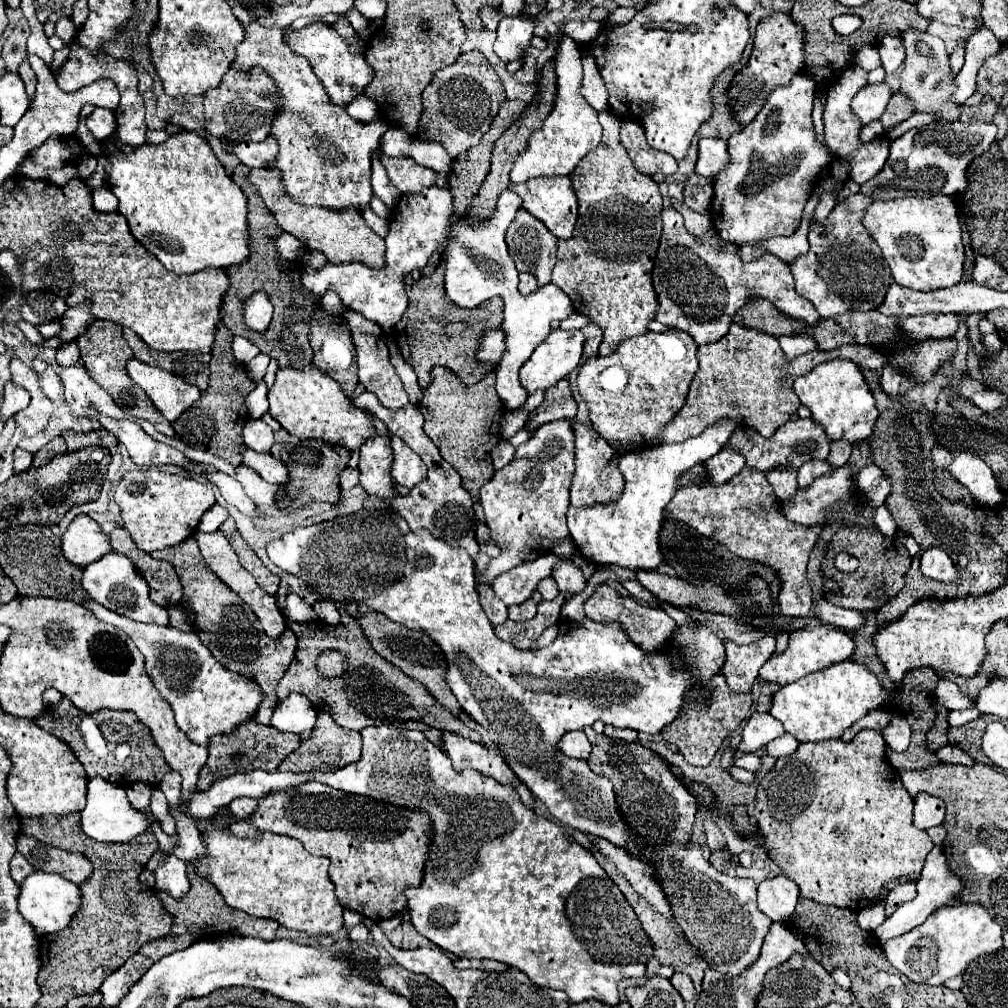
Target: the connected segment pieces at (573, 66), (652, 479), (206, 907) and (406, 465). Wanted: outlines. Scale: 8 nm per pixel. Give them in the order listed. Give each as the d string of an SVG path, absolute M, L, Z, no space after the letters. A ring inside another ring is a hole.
M556 37L556 75L558 75L558 93L552 113L546 117L542 129L532 133L528 149L516 159L510 173L512 185L520 185L530 177L538 175L570 175L578 161L592 149L598 147L602 137L602 127L598 123L598 111L582 97L582 61L580 61L578 43L570 37Z
M722 421L722 425L714 425L700 437L692 437L684 443L666 443L650 447L646 451L624 453L620 457L620 471L626 479L626 487L616 503L568 509L570 535L584 559L596 566L614 564L630 567L634 571L656 571L662 563L662 555L658 549L658 531L664 517L664 507L678 489L678 479L684 475L684 471L704 463L708 457L714 457L724 447L734 429L736 423Z
M188 861L188 879L190 879L190 893L184 897L184 899L172 899L170 895L166 893L158 893L156 891L156 897L164 903L166 911L174 915L174 925L172 925L172 935L182 935L182 933L188 933L188 931L196 931L198 935L202 933L202 929L206 927L216 927L218 931L236 931L240 935L252 935L252 937L260 937L264 941L272 941L274 935L276 935L276 929L278 929L278 921L272 921L272 919L256 919L244 911L238 911L238 909L232 909L226 905L226 901L220 897L220 893L214 889L212 883L208 883L204 877L196 875L194 873L194 861Z
M392 437L392 451L394 451L392 477L396 479L396 483L404 487L414 487L416 483L424 481L426 477L424 461L400 437Z

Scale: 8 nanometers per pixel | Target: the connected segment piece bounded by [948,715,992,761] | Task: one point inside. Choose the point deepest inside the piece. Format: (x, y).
(967, 737)

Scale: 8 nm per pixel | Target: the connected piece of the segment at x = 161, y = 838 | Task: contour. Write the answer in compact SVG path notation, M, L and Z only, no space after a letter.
M158 822L152 823L150 826L150 830L154 833L158 841L159 849L164 851L164 853L166 854L170 854L172 847L176 845L176 835L171 837L164 833Z

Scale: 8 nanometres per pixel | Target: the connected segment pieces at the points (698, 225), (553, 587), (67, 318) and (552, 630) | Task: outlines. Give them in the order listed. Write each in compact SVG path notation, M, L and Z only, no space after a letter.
M684 203L680 205L678 211L682 213L682 217L684 217L684 225L686 225L686 229L688 229L692 235L700 237L700 235L704 235L706 231L712 229L712 219L710 219L710 215L696 213L696 211L688 209Z
M552 577L542 579L542 581L538 583L538 591L542 593L542 599L546 599L546 601L554 599L554 597L560 593L560 591L558 591L558 585L556 585L556 581L554 581Z
M86 303L80 305L80 307L68 307L66 313L64 313L64 317L60 319L60 323L62 323L60 337L64 341L72 341L72 339L80 337L88 329L88 325L92 321L94 321L94 317L90 315Z
M558 623L552 625L552 627L548 627L548 629L542 633L542 637L538 639L538 643L536 643L532 649L538 649L538 647L546 647L546 645L550 645L550 643L556 639L556 635L558 635Z

